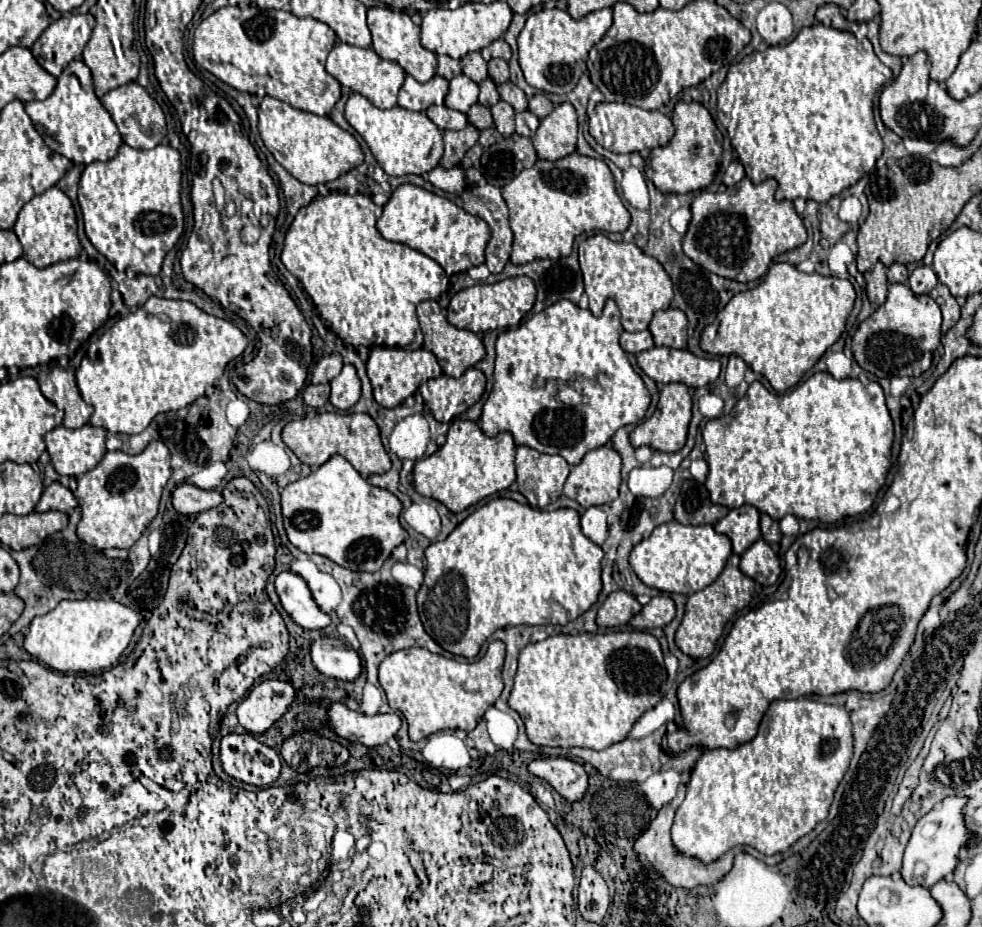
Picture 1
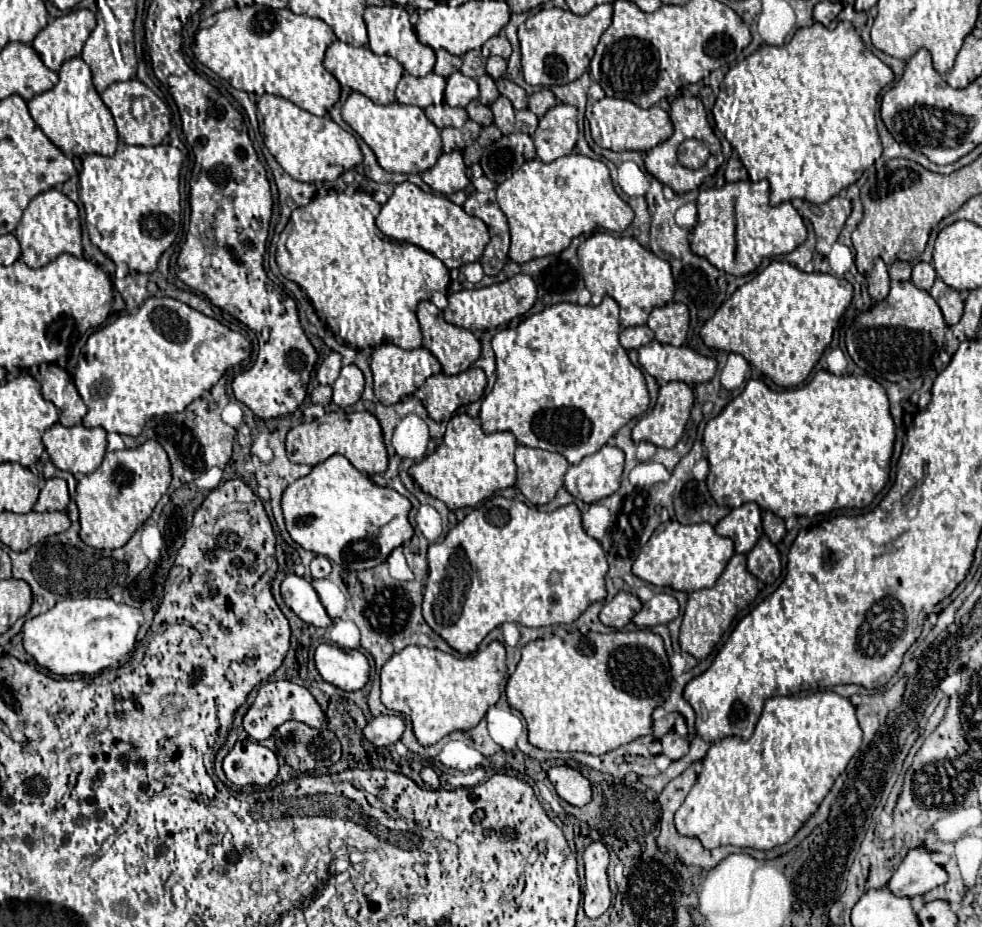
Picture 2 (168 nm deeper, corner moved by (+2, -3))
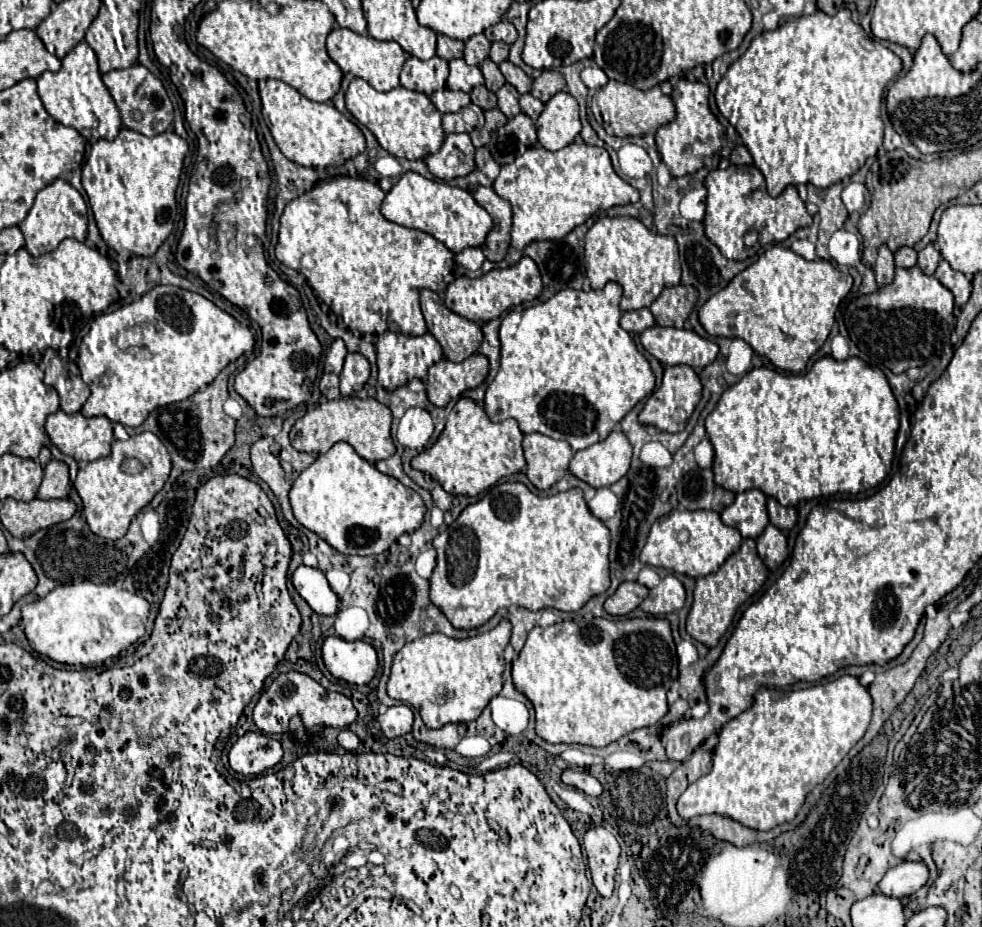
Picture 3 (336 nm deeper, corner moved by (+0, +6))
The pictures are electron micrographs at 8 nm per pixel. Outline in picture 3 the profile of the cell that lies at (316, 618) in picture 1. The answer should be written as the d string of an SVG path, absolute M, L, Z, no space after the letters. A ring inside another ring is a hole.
M300 565L294 575L292 583L302 599L318 613L318 615L336 615L338 613L338 595L328 585L324 571Z

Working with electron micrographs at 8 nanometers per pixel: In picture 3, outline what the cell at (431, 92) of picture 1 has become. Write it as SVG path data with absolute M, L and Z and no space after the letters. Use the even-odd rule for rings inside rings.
M434 55L428 61L410 57L400 73L400 85L430 95L446 87L446 77L448 77L448 63L438 55Z

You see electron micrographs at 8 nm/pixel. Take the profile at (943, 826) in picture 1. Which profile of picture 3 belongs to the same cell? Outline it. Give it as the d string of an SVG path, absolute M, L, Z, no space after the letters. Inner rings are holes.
M920 861L900 863L888 869L888 873L880 879L876 891L888 897L902 899L902 897L910 897L912 893L916 893L926 881L928 881L928 869L924 863Z

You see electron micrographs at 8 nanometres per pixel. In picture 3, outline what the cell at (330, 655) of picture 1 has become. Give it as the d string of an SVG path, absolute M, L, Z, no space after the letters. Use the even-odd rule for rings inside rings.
M326 637L322 645L322 659L328 671L354 685L366 685L374 679L378 669L376 649L366 641L346 641L342 637Z

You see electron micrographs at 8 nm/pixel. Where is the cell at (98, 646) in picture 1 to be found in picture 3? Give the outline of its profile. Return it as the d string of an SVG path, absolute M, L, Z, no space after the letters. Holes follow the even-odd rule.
M82 581L78 585L60 585L44 599L32 601L22 607L22 625L24 633L30 641L30 647L40 655L66 663L71 666L100 666L106 660L118 657L122 649L130 647L144 635L144 625L150 613L150 603L126 589L118 589L116 585L94 585L90 581Z

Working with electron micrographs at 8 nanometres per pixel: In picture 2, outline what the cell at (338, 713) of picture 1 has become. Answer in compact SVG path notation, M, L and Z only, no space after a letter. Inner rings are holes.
M392 714L392 716L378 716L378 718L372 718L366 728L362 730L364 738L368 742L372 742L374 746L388 746L388 744L394 744L400 740L404 732L404 722L400 716Z

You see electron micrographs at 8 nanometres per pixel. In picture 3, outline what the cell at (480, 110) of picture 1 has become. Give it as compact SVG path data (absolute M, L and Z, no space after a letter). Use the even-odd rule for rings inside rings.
M484 85L472 89L470 91L470 97L472 97L472 103L476 103L478 107L482 107L484 111L496 107L496 95L492 91L488 91Z

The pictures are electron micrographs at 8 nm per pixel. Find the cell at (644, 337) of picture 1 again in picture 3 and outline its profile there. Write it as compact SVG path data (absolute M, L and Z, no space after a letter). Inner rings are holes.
M650 309L626 311L620 317L620 327L626 329L626 331L630 331L630 333L640 333L640 331L652 327L652 325L656 325L656 323L654 323L654 317L652 317Z

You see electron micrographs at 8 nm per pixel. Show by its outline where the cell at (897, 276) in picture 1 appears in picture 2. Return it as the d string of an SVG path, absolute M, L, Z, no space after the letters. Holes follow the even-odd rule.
M894 262L888 266L888 274L892 280L910 280L910 270L912 266L908 262Z

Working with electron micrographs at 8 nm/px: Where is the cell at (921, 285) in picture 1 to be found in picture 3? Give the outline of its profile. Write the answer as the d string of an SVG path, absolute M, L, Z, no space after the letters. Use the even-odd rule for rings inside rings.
M930 243L930 245L926 245L926 247L918 253L918 267L920 267L926 275L932 275L932 273L936 271L940 259L942 259L940 251Z

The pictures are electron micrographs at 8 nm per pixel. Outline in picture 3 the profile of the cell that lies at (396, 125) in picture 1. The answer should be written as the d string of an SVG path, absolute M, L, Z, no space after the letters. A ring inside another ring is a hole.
M354 79L346 91L346 109L356 117L356 121L366 125L378 143L394 157L424 159L430 153L436 153L444 143L444 131L440 125L442 115L438 109L424 93L404 89L402 85L380 93L364 79Z

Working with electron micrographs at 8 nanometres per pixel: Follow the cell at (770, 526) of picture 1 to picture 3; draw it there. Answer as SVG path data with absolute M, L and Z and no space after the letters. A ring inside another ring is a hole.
M772 497L768 499L768 515L770 515L770 523L776 525L778 529L792 529L798 517L794 507L784 507Z

